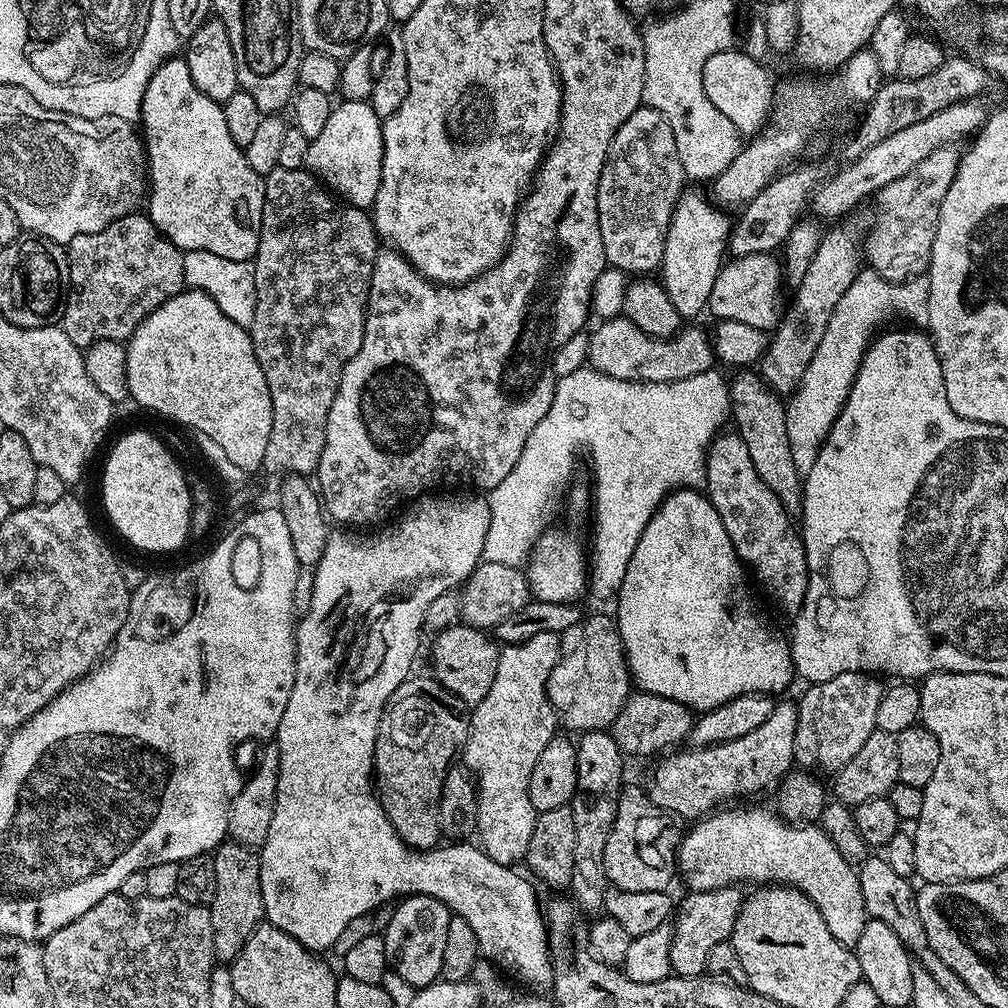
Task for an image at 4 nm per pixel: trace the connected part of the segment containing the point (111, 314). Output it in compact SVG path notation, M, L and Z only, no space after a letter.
M147 215L123 216L110 226L94 234L78 234L66 246L68 253L68 294L64 305L62 327L64 333L83 350L99 340L127 342L134 330L162 302L185 291L184 253L167 240L149 220Z

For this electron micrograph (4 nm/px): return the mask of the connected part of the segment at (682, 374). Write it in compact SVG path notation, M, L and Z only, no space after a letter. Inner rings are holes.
M608 318L588 338L588 364L602 374L619 380L642 382L678 382L682 378L694 378L694 374L709 371L714 364L712 342L709 333L700 328L688 328L676 333L671 340L659 340L634 326L626 318Z

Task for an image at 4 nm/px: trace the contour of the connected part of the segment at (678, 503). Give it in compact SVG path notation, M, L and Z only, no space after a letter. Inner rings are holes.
M682 488L669 492L667 498L657 506L656 513L646 522L646 530L642 530L642 538L638 538L638 546L634 546L634 554L630 554L630 566L626 566L626 578L622 578L622 586L615 597L616 612L614 619L616 628L622 638L624 657L628 663L628 673L632 676L632 683L639 691L658 694L662 698L674 698L674 702L682 702L692 709L693 713L703 714L722 706L722 702L730 702L739 696L763 692L765 694L777 694L784 692L794 681L794 669L792 667L792 645L762 613L756 609L752 596L748 593L748 584L744 581L746 568L736 559L736 551L730 542L730 534L726 534L726 526L722 526L722 518L718 510L708 501L703 491Z

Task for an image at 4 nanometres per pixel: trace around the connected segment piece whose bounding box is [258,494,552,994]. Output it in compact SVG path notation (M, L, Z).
M432 494L427 498L417 499L415 503L411 505L411 507L413 507L412 513L410 513L409 516L402 517L401 520L397 522L396 528L381 527L379 530L329 531L328 541L326 542L326 550L322 550L320 560L316 563L315 569L312 573L312 577L314 578L314 590L312 591L312 597L310 598L310 610L299 617L296 626L296 669L294 670L294 690L290 690L290 699L286 701L286 711L282 714L282 722L278 722L278 730L276 731L276 735L274 737L274 743L276 743L278 750L280 751L278 794L276 795L276 805L274 806L274 818L270 818L270 834L266 834L263 845L258 852L260 857L260 889L262 890L262 902L264 903L264 920L267 921L267 923L278 926L278 930L282 930L286 934L290 934L290 938L294 938L300 942L302 946L309 948L312 952L324 954L324 951L327 953L332 949L334 942L338 940L338 934L342 934L342 930L346 930L346 925L348 925L348 923L350 923L354 918L358 918L358 914L373 912L375 908L383 908L391 905L393 902L399 901L401 898L406 896L429 896L430 898L438 898L438 902L442 902L446 907L448 907L449 912L451 912L453 916L462 918L468 923L470 930L474 930L474 934L478 934L478 946L480 947L480 954L483 959L487 960L492 965L495 965L496 968L503 970L504 972L506 970L512 976L517 976L522 983L529 984L529 986L524 985L529 989L535 990L537 993L544 994L547 993L552 986L552 959L548 953L548 926L544 922L544 913L542 911L541 901L536 901L536 892L532 889L533 881L529 879L527 875L524 875L525 877L519 876L519 874L516 873L517 869L515 867L494 862L494 858L490 858L484 853L483 848L472 842L448 842L443 846L437 846L427 850L410 847L410 845L406 842L402 842L402 838L394 830L394 826L390 822L390 818L386 818L384 808L380 805L380 797L374 791L374 765L372 763L372 759L374 758L374 750L376 749L376 735L380 729L380 720L384 717L384 710L388 707L388 701L391 700L392 695L396 693L398 686L402 686L405 680L409 679L411 672L408 671L411 670L412 663L416 660L416 651L420 648L420 632L423 633L425 631L424 615L426 614L426 610L430 606L430 602L434 602L434 598L438 598L438 594L459 589L461 585L463 585L464 581L468 579L468 575L470 575L470 573L476 568L476 565L481 563L484 554L484 547L486 546L486 530L490 530L490 506L483 495L464 494L468 496L460 497L436 495L440 494Z

